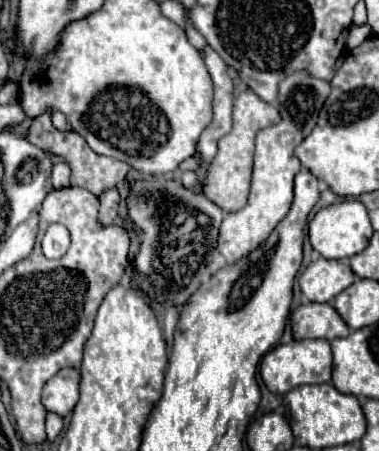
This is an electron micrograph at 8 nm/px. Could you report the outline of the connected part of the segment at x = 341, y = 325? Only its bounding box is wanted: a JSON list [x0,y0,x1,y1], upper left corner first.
[291,303,349,341]

